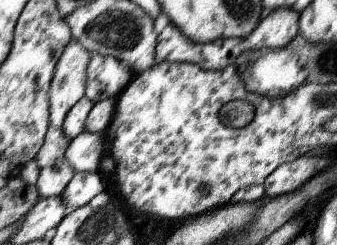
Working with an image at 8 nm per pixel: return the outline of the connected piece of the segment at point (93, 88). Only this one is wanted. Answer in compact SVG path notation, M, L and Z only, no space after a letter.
M92 54L87 77L86 96L96 104L104 99L117 99L134 74L129 65L113 56Z

